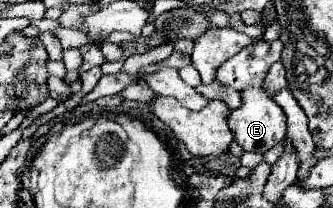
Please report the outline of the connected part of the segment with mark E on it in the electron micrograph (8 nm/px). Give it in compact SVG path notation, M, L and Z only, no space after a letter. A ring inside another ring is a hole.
M251 87L243 89L241 91L241 107L229 113L227 123L235 135L235 141L245 151L265 153L273 145L277 145L279 141L285 139L285 113L263 89L251 89Z

